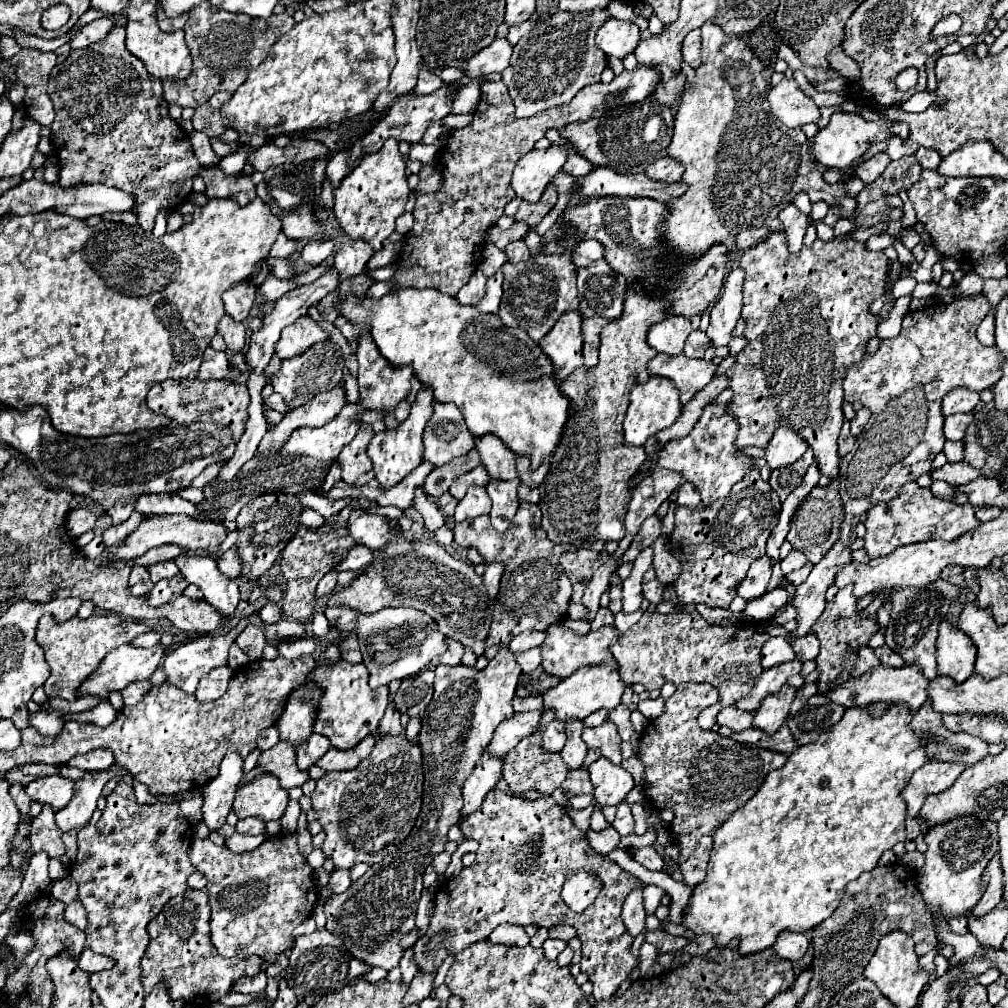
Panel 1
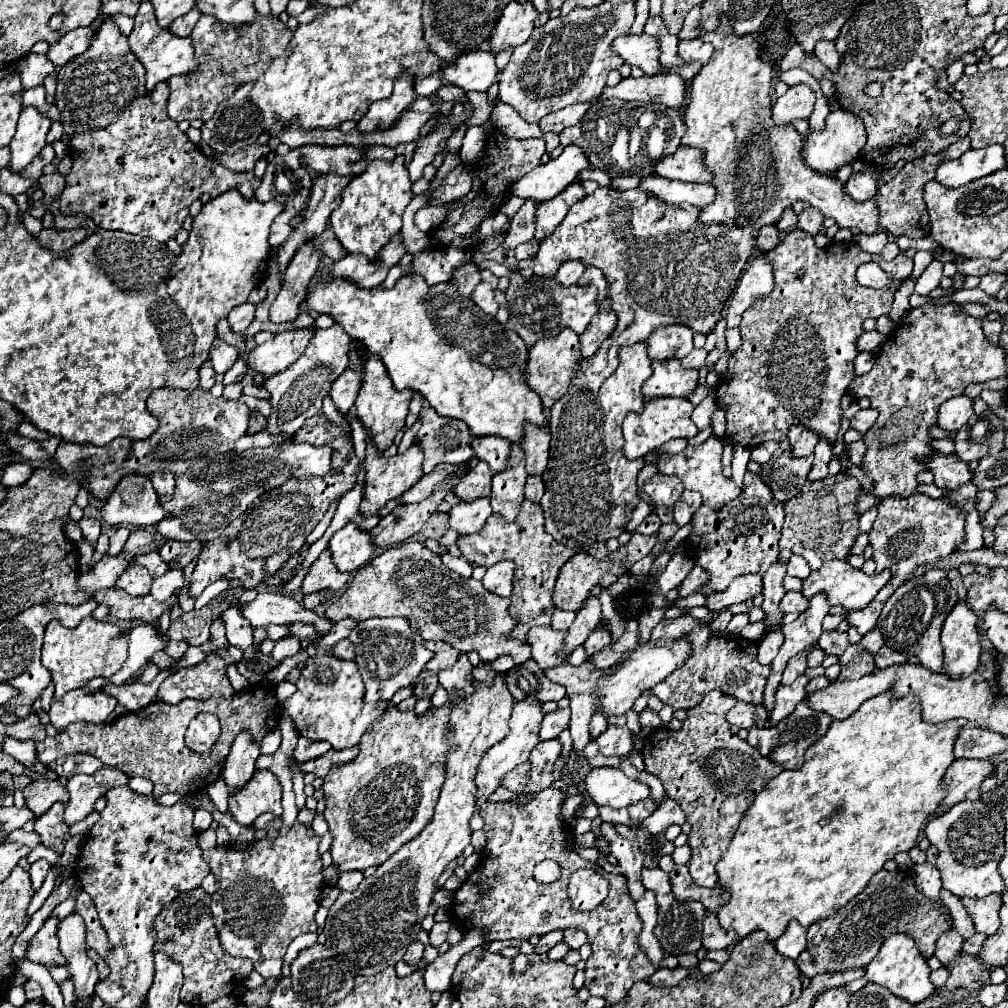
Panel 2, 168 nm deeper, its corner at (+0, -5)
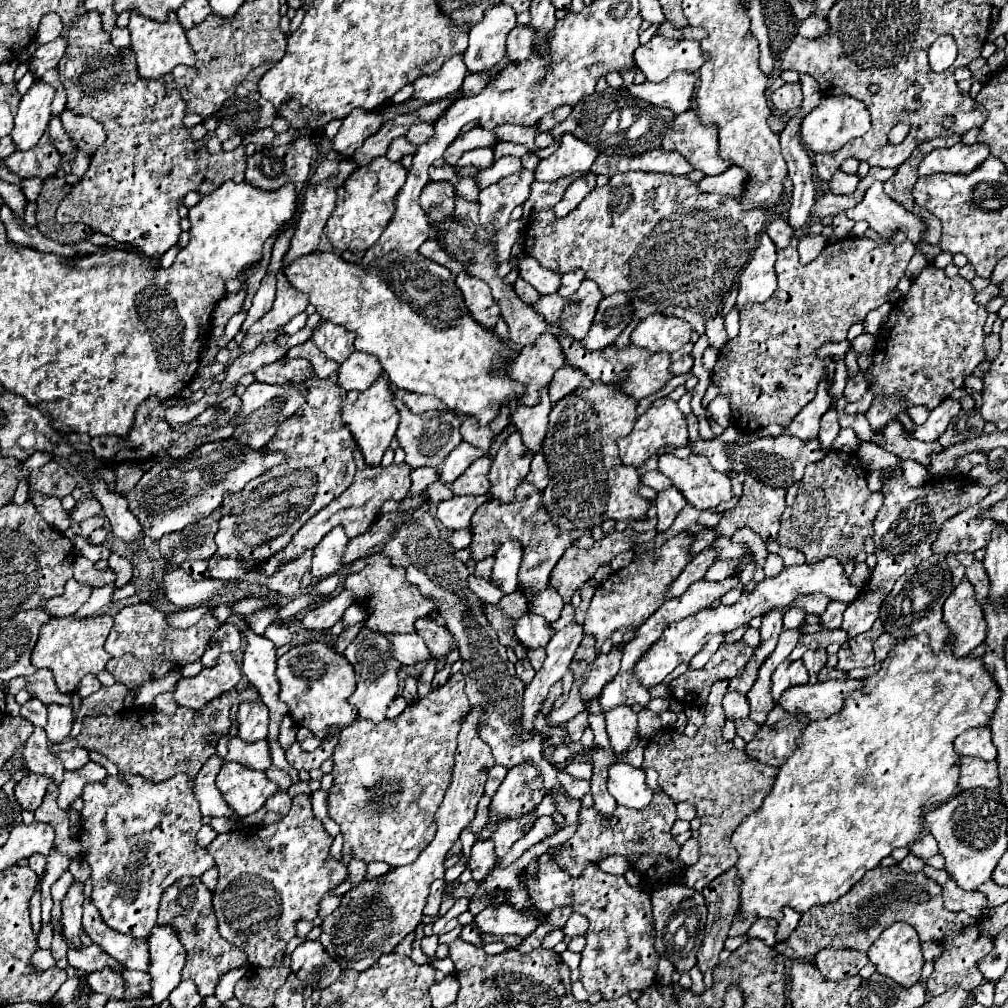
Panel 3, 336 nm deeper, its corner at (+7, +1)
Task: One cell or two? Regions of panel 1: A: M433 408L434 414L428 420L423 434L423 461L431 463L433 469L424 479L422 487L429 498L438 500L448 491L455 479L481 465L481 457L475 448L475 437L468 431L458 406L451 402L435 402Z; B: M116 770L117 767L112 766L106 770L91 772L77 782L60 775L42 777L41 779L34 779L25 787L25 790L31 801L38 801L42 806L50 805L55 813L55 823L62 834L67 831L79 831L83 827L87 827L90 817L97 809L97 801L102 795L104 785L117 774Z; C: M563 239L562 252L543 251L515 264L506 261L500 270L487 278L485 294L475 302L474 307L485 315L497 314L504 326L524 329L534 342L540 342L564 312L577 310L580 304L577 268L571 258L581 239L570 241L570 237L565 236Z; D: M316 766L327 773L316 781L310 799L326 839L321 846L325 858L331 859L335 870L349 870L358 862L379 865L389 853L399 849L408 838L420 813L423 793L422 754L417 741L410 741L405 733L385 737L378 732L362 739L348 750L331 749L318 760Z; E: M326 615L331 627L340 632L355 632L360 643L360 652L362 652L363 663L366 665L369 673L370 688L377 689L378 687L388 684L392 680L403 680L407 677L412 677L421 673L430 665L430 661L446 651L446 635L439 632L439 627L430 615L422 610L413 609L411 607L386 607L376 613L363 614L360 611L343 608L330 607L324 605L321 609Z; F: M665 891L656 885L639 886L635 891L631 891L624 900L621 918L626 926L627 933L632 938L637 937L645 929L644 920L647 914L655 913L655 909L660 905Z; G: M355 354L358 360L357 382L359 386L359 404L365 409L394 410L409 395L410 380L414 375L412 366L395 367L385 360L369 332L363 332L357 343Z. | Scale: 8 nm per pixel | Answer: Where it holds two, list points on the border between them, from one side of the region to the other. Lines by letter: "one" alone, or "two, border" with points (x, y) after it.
A: two, border (474, 448), (453, 458), (433, 468)
B: two, border (75, 782), (73, 796), (55, 814)
C: two, border (501, 267), (503, 275), (502, 296), (497, 313)
D: two, border (374, 734), (378, 737), (376, 744), (356, 766), (349, 770), (327, 772)
E: one
F: two, border (643, 886), (642, 901), (644, 910), (647, 913)
G: one

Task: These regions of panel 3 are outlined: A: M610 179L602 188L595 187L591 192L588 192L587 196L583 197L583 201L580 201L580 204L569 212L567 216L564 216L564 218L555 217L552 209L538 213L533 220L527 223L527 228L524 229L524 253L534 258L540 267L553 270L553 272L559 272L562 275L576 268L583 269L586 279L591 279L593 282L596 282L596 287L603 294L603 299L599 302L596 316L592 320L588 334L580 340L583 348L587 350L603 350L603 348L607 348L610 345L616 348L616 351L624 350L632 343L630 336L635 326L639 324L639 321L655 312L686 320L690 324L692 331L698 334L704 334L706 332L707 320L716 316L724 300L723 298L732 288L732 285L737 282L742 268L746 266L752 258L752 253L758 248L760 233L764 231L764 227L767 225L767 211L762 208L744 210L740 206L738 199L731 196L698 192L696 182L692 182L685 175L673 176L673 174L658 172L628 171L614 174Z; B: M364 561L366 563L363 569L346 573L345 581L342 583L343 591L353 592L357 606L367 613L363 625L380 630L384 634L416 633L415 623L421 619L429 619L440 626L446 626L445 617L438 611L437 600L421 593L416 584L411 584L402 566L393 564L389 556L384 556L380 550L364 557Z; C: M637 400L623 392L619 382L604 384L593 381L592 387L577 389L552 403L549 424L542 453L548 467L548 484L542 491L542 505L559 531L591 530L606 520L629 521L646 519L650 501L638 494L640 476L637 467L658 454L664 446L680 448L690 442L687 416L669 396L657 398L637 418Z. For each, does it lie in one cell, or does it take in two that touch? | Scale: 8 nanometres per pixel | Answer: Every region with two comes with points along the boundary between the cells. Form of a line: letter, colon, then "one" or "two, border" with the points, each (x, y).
A: two, border (603, 297), (620, 291), (631, 307), (631, 317), (612, 344)
B: one
C: two, border (637, 418), (630, 431), (615, 441), (618, 458), (624, 464), (636, 467)

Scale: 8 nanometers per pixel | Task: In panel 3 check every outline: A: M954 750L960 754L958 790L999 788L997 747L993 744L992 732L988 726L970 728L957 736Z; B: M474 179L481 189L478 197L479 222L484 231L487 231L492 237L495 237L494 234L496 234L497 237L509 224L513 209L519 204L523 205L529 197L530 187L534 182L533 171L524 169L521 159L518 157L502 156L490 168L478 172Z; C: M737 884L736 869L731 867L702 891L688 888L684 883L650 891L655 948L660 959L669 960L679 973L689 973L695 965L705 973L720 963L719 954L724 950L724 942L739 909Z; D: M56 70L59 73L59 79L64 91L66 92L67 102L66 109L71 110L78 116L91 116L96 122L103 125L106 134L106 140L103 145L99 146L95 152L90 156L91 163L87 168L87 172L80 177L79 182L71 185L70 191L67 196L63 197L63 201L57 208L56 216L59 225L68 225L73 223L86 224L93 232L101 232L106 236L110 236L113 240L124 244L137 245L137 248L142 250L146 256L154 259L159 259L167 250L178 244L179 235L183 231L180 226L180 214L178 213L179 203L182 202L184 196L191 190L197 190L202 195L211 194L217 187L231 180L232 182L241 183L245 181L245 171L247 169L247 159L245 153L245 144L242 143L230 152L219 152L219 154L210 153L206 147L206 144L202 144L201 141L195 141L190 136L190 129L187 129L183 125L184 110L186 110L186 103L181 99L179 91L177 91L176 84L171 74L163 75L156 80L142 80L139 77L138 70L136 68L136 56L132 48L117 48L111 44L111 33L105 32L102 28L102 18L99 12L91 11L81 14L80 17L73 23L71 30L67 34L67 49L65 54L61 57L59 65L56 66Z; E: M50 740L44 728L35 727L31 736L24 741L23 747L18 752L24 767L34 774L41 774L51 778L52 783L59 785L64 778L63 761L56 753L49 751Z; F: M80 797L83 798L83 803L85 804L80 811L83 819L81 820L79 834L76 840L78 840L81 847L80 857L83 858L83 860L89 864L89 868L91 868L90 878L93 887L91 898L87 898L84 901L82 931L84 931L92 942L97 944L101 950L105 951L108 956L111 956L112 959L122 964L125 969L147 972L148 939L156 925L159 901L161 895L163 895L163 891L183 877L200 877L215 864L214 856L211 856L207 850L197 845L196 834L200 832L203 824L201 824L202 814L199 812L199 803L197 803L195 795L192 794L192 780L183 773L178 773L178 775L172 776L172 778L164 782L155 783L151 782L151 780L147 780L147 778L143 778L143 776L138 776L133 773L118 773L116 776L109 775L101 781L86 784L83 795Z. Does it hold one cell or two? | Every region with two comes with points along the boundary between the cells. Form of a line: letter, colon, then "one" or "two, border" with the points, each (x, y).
A: two, border (960, 756), (964, 754), (985, 760), (995, 760)
B: two, border (524, 170), (519, 174), (502, 178), (497, 183), (492, 183), (481, 189)
C: two, border (702, 891), (707, 912), (703, 937), (696, 951), (696, 964)
D: one
E: one
F: two, border (91, 898), (100, 917), (109, 927), (134, 939), (147, 941)

